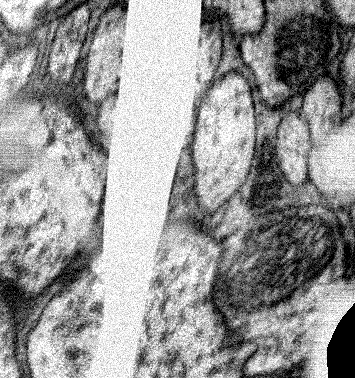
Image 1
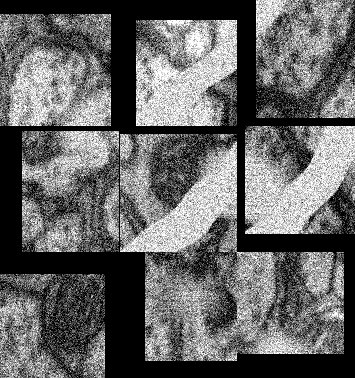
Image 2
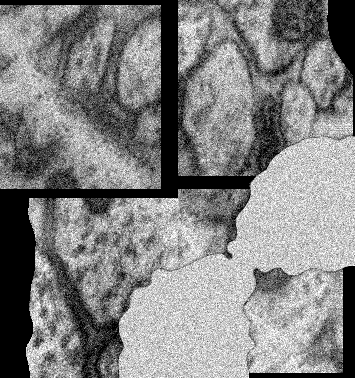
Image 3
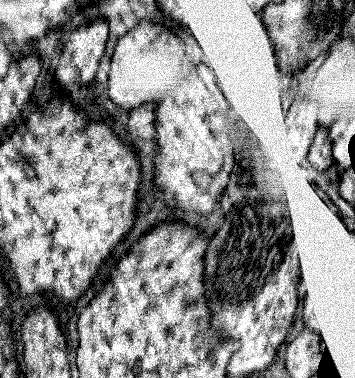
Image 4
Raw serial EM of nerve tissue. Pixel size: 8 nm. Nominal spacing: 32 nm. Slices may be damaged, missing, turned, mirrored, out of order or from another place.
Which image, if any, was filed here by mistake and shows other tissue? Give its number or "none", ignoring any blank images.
none

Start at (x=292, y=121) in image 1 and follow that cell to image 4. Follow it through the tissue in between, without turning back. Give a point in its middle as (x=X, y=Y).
(x=299, y=125)

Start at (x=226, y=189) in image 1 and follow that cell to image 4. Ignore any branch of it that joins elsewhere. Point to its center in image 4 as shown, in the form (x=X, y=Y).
(x=191, y=124)

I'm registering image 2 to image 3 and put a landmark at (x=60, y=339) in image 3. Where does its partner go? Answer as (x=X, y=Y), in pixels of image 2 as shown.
(x=319, y=226)

